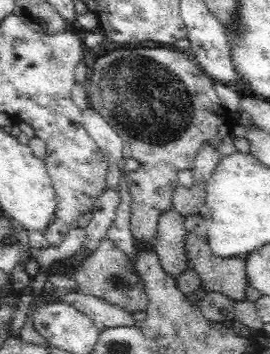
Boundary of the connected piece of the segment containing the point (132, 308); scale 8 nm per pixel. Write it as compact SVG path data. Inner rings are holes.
M105 238L100 247L70 273L75 280L76 291L101 299L109 304L115 304L125 312L133 314L135 311L146 310L147 297L141 279L131 268L126 254L117 248L109 239Z

